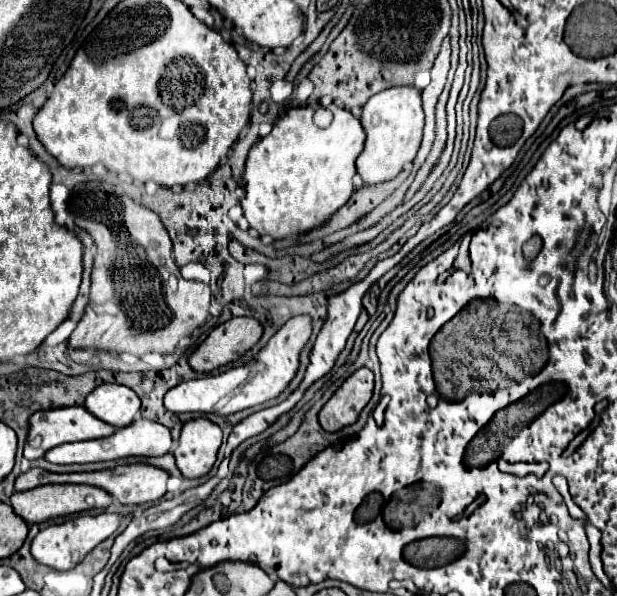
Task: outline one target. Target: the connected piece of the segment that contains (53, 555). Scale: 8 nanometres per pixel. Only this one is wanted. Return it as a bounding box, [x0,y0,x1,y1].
[31,513,119,571]

